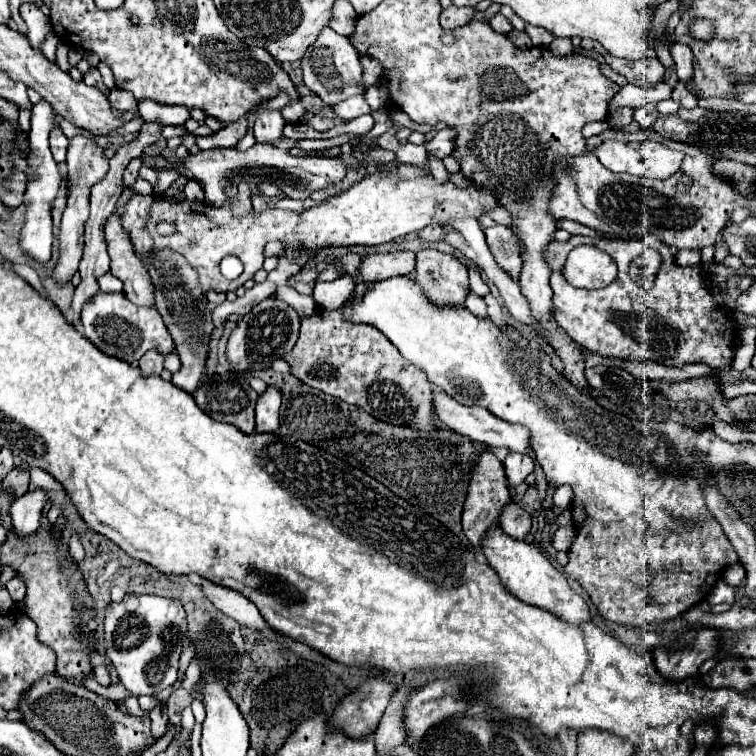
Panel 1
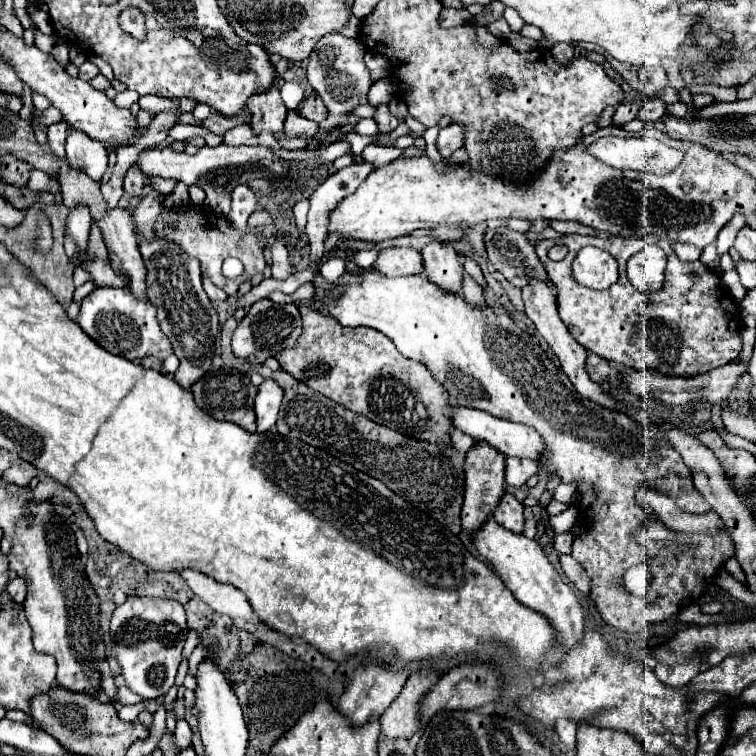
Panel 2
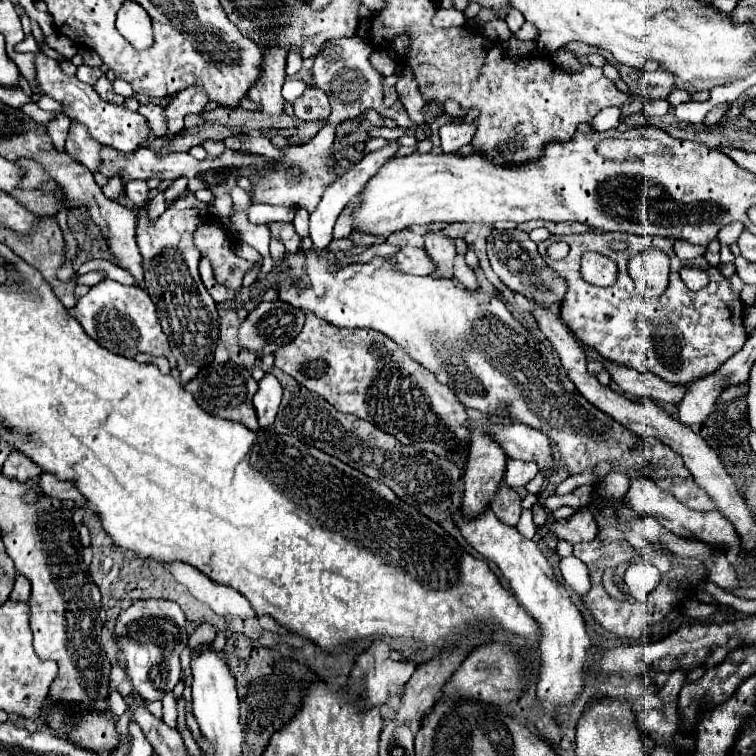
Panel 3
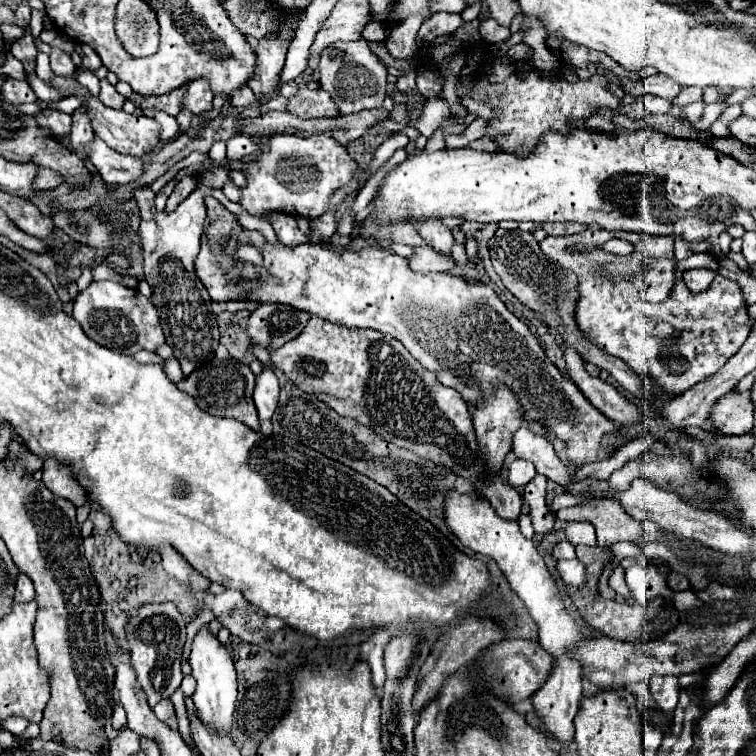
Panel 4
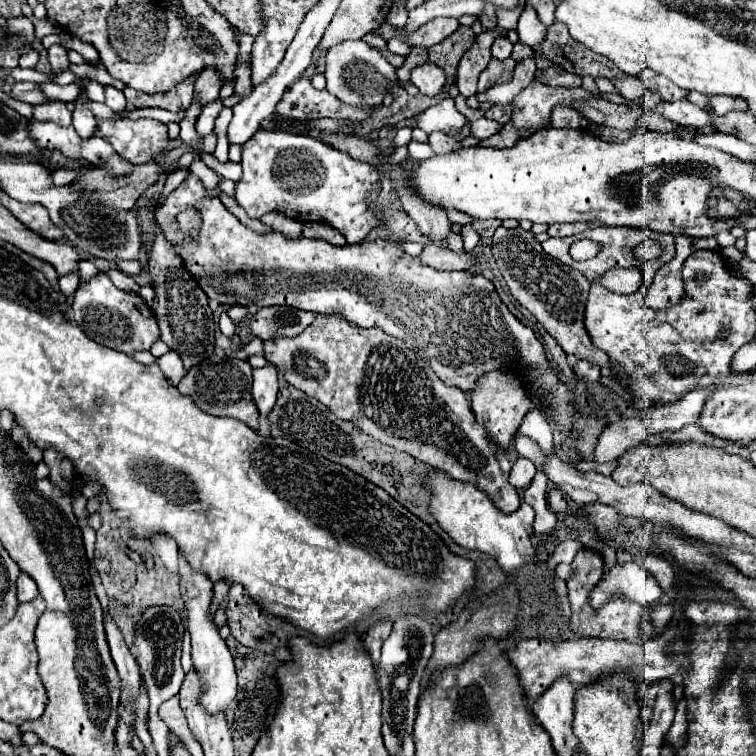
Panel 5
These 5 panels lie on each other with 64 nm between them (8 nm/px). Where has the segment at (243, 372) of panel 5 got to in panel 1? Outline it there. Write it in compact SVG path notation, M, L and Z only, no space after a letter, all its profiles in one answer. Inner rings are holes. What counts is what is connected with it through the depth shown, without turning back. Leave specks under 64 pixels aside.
M228 372L228 374L216 374L216 376L208 376L200 382L200 386L194 390L194 400L200 406L202 412L206 412L210 418L218 420L218 422L226 422L226 424L234 424L236 428L240 428L246 434L254 432L254 404L258 400L256 390L248 384L248 380L236 372Z

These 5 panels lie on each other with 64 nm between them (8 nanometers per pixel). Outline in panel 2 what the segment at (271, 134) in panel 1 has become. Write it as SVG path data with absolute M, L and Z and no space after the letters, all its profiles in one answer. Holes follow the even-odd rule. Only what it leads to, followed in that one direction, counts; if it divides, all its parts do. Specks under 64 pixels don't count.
M276 74L276 82L266 92L256 92L248 100L248 108L252 112L254 134L260 134L262 130L280 132L284 126L288 108L284 106L282 98L280 98L278 82L280 82L280 74Z

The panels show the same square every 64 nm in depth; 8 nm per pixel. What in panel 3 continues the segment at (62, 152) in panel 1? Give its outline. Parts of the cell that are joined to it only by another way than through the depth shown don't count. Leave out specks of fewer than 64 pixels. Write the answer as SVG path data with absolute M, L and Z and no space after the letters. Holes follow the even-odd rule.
M56 114L46 124L46 130L48 130L48 134L50 134L50 138L58 150L64 150L64 140L66 140L68 128L70 128L70 118L66 114Z

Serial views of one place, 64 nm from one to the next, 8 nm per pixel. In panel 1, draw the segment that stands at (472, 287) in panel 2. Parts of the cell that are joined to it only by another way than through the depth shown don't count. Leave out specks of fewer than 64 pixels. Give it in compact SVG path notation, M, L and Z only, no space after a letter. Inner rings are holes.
M472 290L468 292L464 306L466 306L470 312L476 312L476 314L478 314L478 318L484 318L484 316L488 316L488 314L486 314L486 302L484 302L484 298L476 296Z

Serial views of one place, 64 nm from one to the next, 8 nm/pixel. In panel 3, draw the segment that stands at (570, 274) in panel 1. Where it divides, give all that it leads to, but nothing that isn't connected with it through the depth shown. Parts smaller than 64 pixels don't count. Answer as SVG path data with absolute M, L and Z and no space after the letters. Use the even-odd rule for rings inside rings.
M586 252L586 256L582 258L582 268L584 268L584 280L594 286L610 286L616 282L616 266L606 256Z

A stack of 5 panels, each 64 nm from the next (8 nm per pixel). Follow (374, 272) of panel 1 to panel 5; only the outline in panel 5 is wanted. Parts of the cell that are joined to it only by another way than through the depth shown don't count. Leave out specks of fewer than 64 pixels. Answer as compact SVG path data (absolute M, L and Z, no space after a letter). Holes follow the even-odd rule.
M430 242L422 252L422 264L442 270L470 270L478 264L478 258L468 252L452 252L444 244Z

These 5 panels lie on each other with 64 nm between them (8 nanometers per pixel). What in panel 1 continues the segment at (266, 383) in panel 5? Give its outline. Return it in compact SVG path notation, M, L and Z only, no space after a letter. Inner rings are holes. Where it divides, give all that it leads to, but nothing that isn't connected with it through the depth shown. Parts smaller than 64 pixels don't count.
M268 386L264 394L256 400L256 432L274 432L278 430L278 410L282 394L276 386Z

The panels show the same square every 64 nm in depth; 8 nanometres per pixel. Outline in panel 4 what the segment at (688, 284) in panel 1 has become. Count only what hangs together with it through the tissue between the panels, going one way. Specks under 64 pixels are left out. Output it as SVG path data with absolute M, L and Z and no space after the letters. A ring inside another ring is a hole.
M584 230L580 234L572 234L572 236L546 236L539 243L542 252L552 260L556 260L562 268L576 272L580 278L580 302L576 308L576 322L580 326L580 330L586 334L586 338L596 344L598 348L602 348L606 354L616 356L620 360L624 360L628 364L628 368L632 368L644 382L656 384L668 398L678 396L682 392L686 392L688 388L692 388L694 384L714 376L732 354L736 354L740 350L740 346L746 342L754 320L748 314L748 306L744 302L742 296L742 288L724 278L722 274L718 274L718 260L704 252L704 254L694 254L688 260L678 262L678 284L674 286L674 296L670 300L666 300L666 304L646 304L640 298L640 278L642 276L634 276L632 274L640 274L644 270L644 262L648 256L656 258L672 258L674 256L674 248L672 248L672 236L654 236L654 234L644 234L644 232L612 232L612 230ZM610 238L622 238L626 242L630 242L634 246L632 254L626 256L618 256L618 254L610 254L606 250L602 250L602 244ZM572 244L592 244L594 250L588 254L572 254L568 252L568 248ZM596 266L608 266L608 272L612 274L612 278L602 278L602 276L594 276L594 268ZM690 268L710 268L716 272L716 278L712 280L712 284L704 290L704 292L690 292L688 286L682 280L682 274Z

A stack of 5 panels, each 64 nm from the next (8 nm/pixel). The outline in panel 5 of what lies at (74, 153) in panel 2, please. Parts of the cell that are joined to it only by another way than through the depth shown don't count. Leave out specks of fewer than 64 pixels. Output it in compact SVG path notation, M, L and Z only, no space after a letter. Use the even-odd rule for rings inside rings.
M84 84L80 86L82 88L82 98L76 102L76 108L74 108L74 122L72 122L72 126L76 128L76 132L78 132L78 136L80 138L90 138L92 134L94 134L94 128L96 128L96 118L94 118L94 114L92 114L92 110L88 108L88 104L86 104L86 92L84 92Z

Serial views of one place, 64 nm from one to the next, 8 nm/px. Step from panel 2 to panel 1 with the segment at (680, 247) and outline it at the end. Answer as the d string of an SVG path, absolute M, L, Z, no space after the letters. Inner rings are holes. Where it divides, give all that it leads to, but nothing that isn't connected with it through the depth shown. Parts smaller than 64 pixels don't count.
M678 250L676 260L682 266L694 266L700 264L700 250Z

